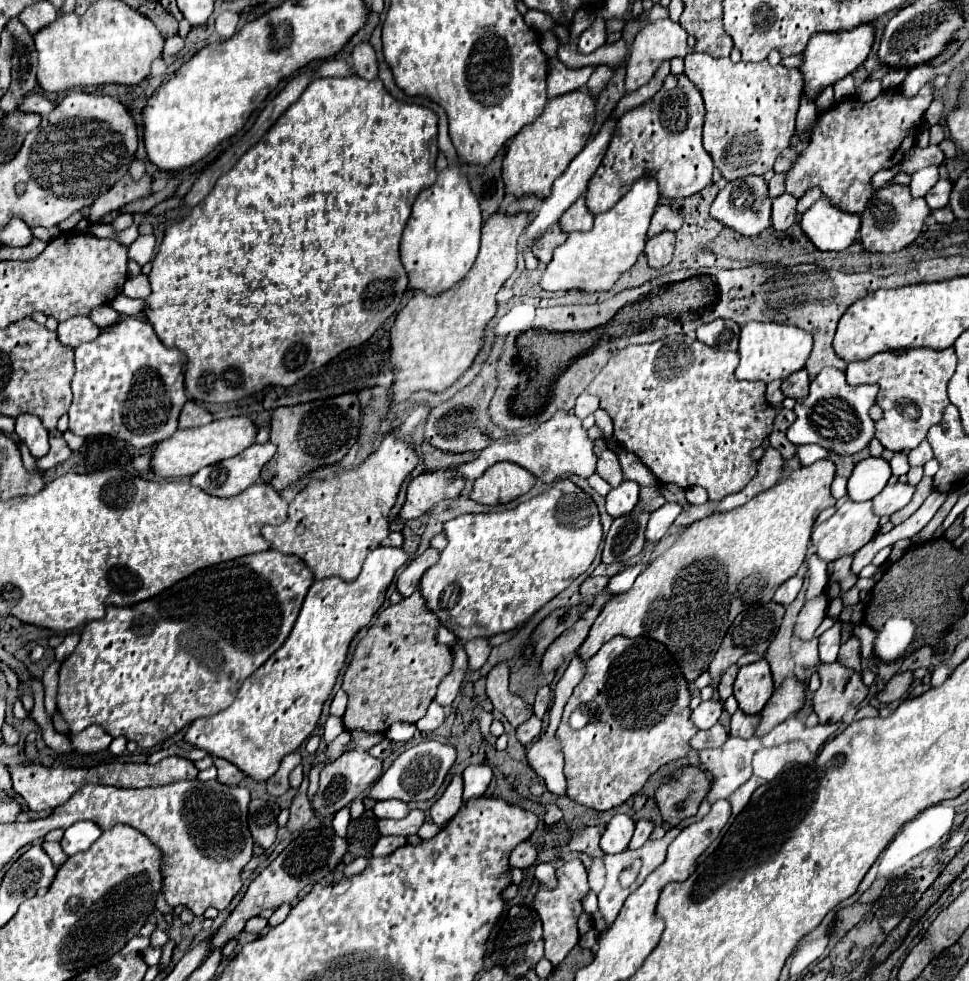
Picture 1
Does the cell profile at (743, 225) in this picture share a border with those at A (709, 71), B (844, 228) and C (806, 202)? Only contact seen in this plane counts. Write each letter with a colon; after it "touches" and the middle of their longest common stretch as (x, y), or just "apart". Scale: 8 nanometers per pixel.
A: touches (746, 176)
B: apart
C: apart

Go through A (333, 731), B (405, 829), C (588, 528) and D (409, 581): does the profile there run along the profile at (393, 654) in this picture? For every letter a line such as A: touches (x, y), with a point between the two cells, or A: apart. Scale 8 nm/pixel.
A: touches (342, 723)
B: apart
C: touches (427, 607)
D: touches (411, 593)

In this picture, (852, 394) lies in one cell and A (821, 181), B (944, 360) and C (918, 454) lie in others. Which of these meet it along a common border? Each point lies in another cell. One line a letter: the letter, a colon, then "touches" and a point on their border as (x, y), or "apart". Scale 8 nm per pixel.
A: apart
B: touches (862, 384)
C: apart

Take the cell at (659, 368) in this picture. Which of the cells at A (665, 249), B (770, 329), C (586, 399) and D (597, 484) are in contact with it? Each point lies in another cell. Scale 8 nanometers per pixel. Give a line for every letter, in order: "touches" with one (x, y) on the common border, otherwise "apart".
A: apart
B: touches (745, 379)
C: touches (594, 395)
D: apart

